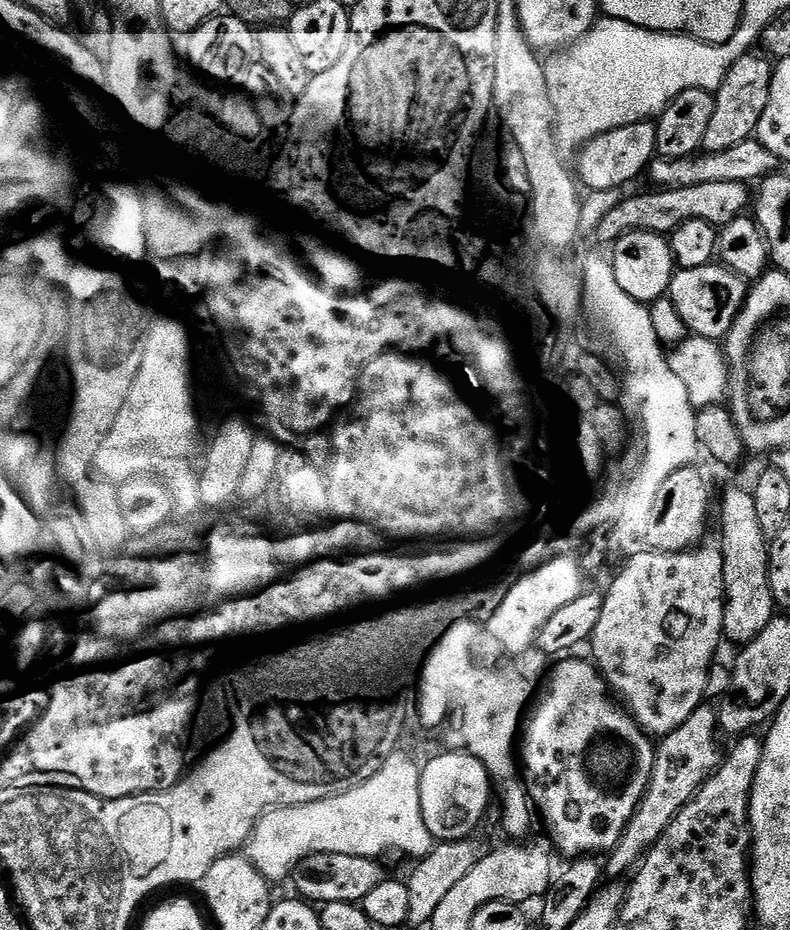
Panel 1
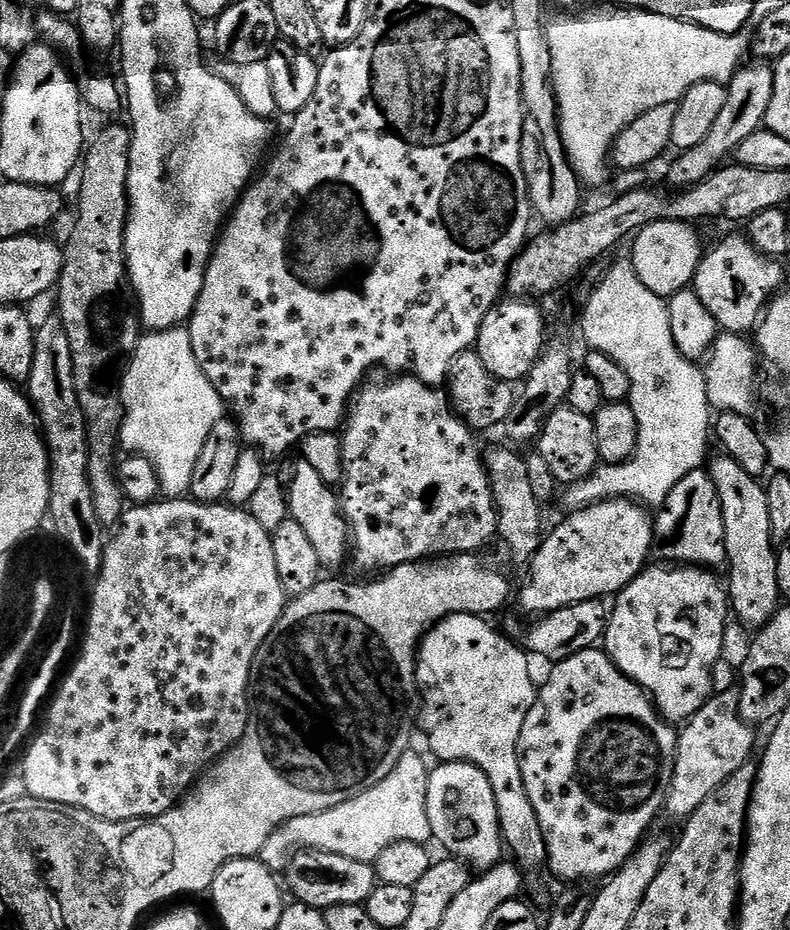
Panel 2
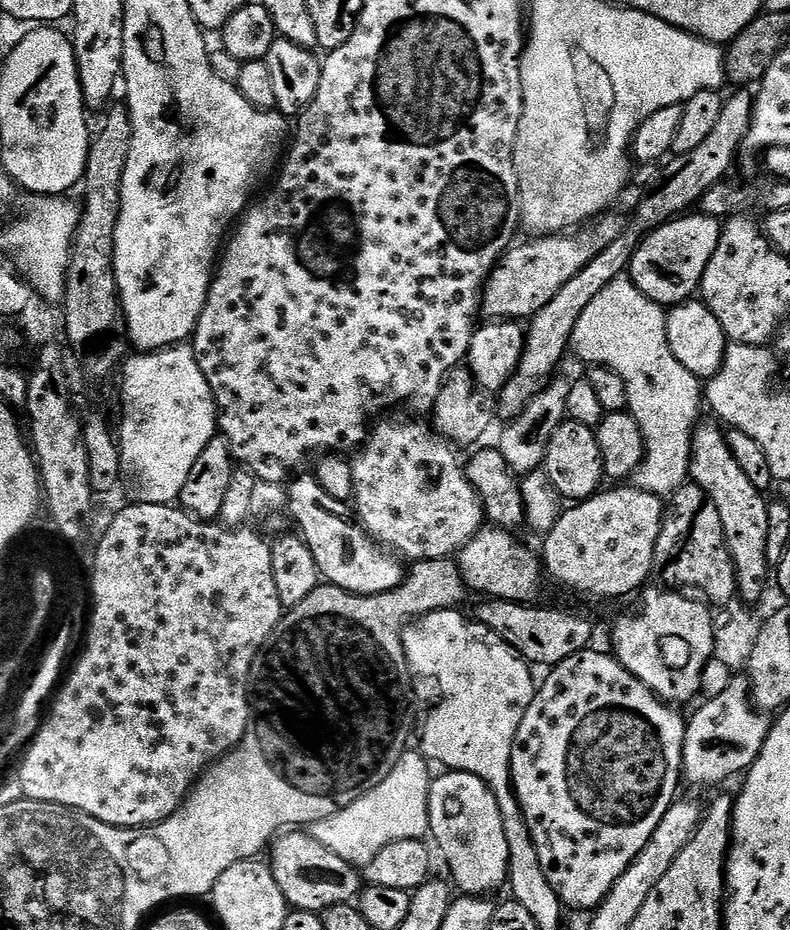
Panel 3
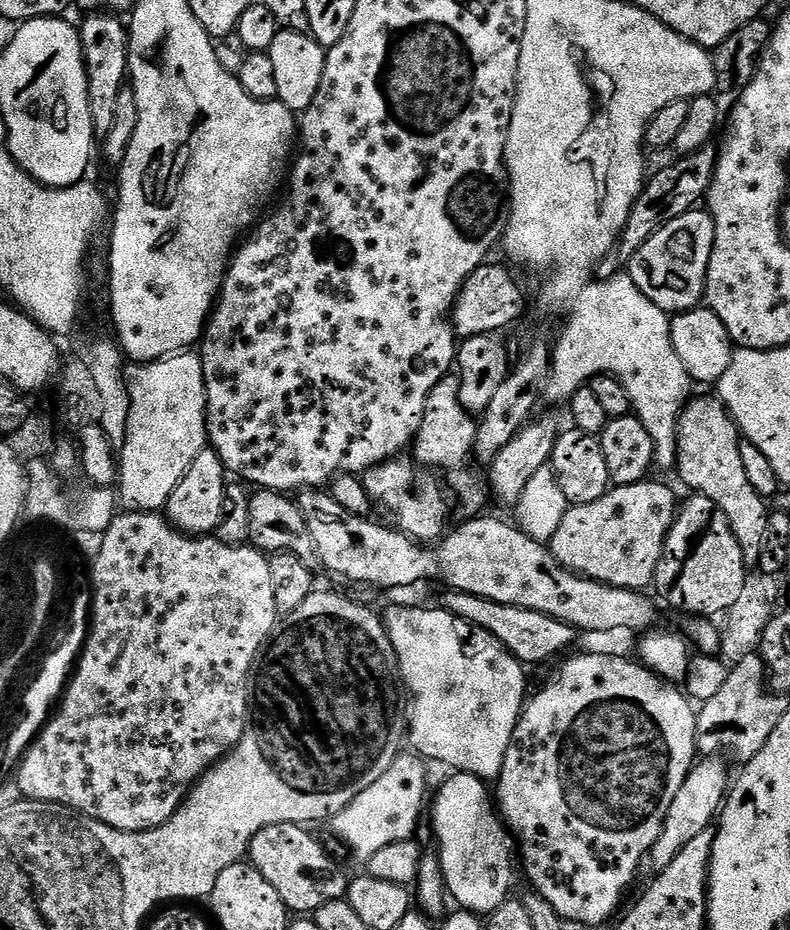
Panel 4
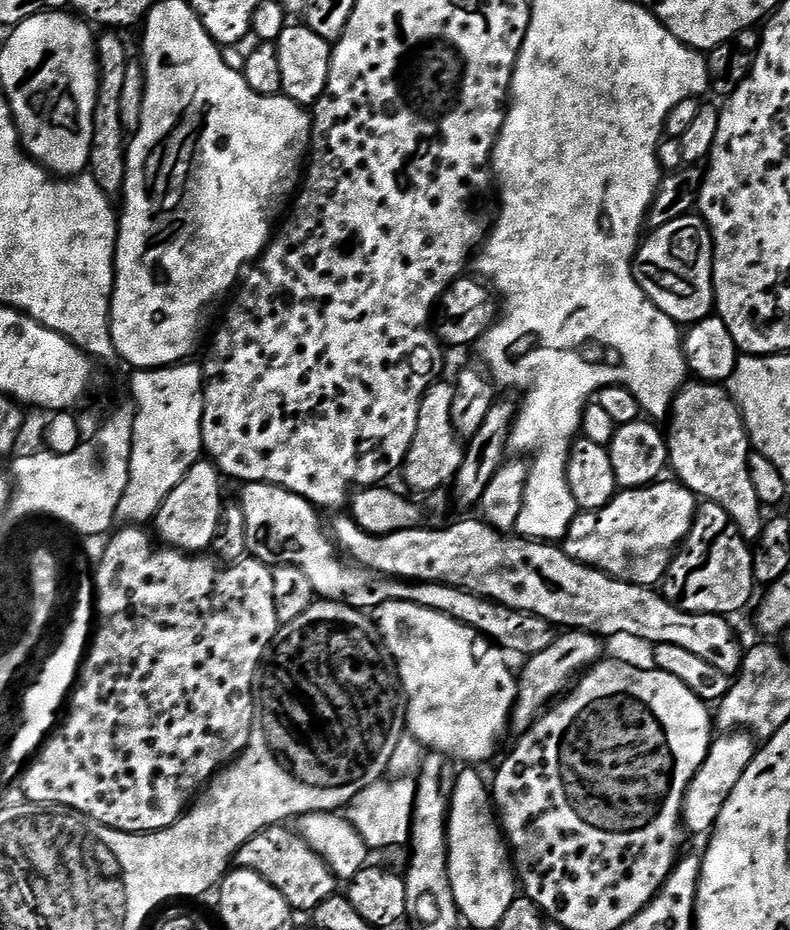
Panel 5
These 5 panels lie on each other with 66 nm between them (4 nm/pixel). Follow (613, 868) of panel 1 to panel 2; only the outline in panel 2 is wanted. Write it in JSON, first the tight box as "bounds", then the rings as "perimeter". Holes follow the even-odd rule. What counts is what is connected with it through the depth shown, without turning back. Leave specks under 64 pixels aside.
{"bounds":[663,691,756,818],"perimeter":[[[735,691],[721,692],[709,698],[679,729],[676,737],[676,760],[672,763],[672,779],[668,781],[668,795],[664,797],[663,811],[672,816],[680,816],[679,818],[694,814],[694,810],[698,810],[698,806],[702,806],[702,802],[706,802],[706,798],[710,798],[710,794],[714,794],[714,790],[718,790],[718,786],[722,786],[722,782],[730,778],[730,774],[753,759],[752,747],[756,744],[756,736],[752,732],[755,732],[753,725],[740,717]]]}

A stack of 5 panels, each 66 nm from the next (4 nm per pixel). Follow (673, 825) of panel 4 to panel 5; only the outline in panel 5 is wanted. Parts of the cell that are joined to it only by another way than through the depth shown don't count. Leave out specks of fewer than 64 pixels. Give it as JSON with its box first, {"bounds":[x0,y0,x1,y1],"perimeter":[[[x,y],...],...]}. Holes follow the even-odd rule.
{"bounds":[682,730,757,833],"perimeter":[[[747,730],[725,732],[713,739],[706,762],[702,762],[698,774],[694,774],[684,795],[682,824],[687,831],[689,828],[692,832],[711,833],[716,826],[718,814],[722,814],[722,806],[726,802],[726,798],[730,798],[734,786],[738,786],[738,778],[742,778],[742,774],[746,774],[746,766],[750,766],[757,751],[757,741]]]}

